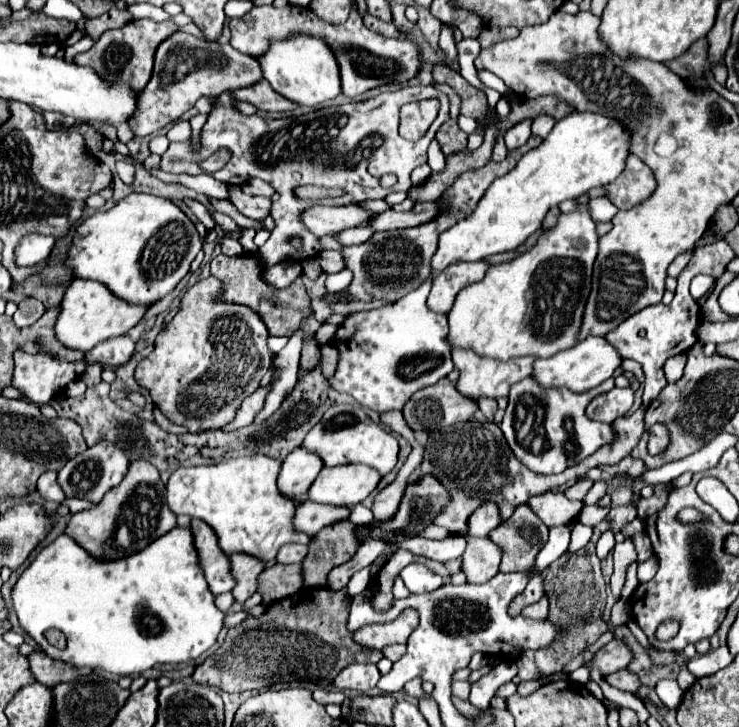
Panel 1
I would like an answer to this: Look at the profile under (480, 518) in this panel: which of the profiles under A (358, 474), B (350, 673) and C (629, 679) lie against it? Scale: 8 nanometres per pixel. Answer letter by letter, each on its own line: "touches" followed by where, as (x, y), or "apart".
A: apart
B: apart
C: apart

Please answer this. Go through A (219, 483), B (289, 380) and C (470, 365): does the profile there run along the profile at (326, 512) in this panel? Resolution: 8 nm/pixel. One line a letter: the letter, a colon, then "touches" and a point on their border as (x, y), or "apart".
A: touches (293, 526)
B: apart
C: apart

